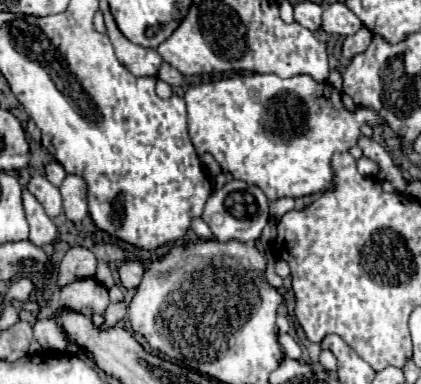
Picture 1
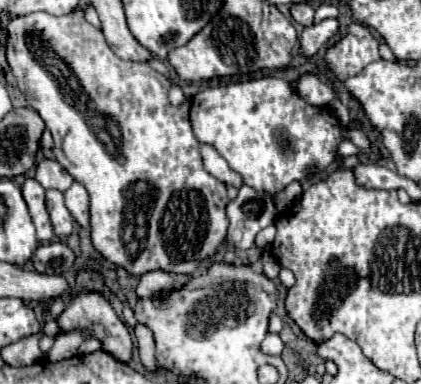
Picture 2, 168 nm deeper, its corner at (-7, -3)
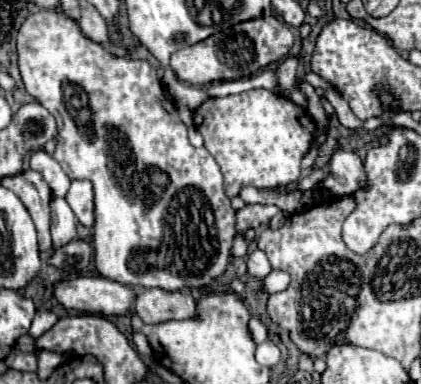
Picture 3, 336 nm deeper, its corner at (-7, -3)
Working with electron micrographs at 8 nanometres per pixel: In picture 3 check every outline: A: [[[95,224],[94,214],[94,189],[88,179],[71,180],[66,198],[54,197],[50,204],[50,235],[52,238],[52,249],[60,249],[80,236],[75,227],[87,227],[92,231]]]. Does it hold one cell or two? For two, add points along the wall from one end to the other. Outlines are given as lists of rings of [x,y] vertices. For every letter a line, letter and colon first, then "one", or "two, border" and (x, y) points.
A: two, border (66, 198), (65, 200), (77, 219), (79, 226)

